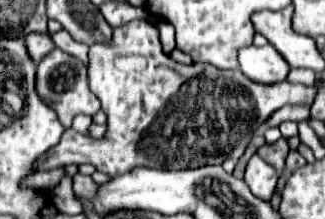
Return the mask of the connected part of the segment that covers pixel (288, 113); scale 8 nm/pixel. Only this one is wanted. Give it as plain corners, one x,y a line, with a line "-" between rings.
285,105
281,109
277,109
267,121
265,127
279,127
283,121
303,121
309,119
309,107
305,105

